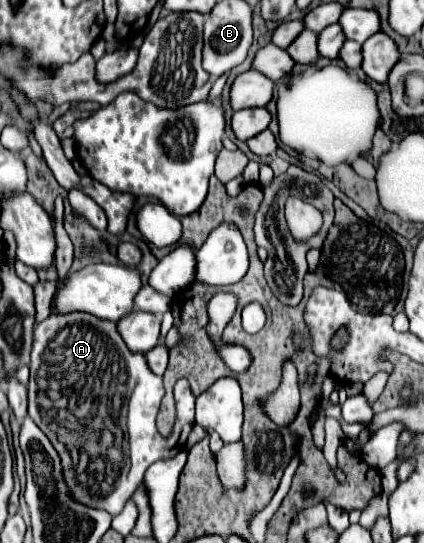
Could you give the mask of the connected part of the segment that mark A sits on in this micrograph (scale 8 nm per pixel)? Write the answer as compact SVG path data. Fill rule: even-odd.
M70 313L50 315L34 329L28 415L60 453L66 483L84 505L118 515L142 483L146 469L184 449L194 425L194 395L186 379L174 385L174 393L178 417L172 433L164 437L156 429L156 415L164 397L162 377L150 373L142 353L128 351L116 323L86 313Z

